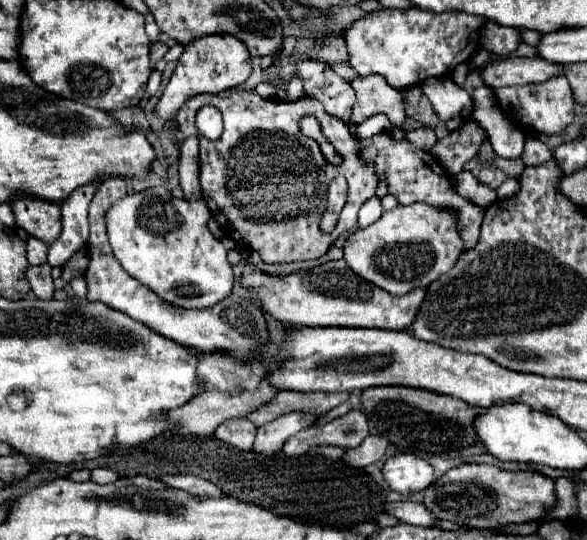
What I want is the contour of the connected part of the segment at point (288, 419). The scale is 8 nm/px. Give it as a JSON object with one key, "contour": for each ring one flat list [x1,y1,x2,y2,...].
{"contour":[[294,411,294,413,286,413,278,419,274,419,268,425,262,425,256,431,256,441,254,441,254,451,262,453,262,455,274,455,282,451,284,439,288,441,290,437,294,437,296,433,300,433,300,429,306,429,308,425,312,425,314,421,320,419,322,415,315,413,302,413,302,411]]}

